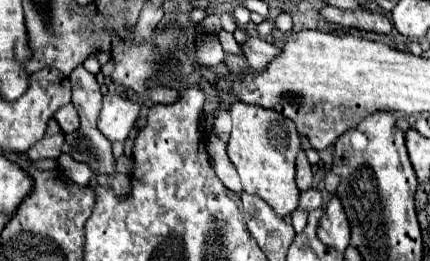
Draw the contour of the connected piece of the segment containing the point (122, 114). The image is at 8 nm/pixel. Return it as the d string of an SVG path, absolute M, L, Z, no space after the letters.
M108 93L102 99L102 109L98 117L98 129L108 141L124 141L138 117L140 105L132 99L122 99L120 95Z

